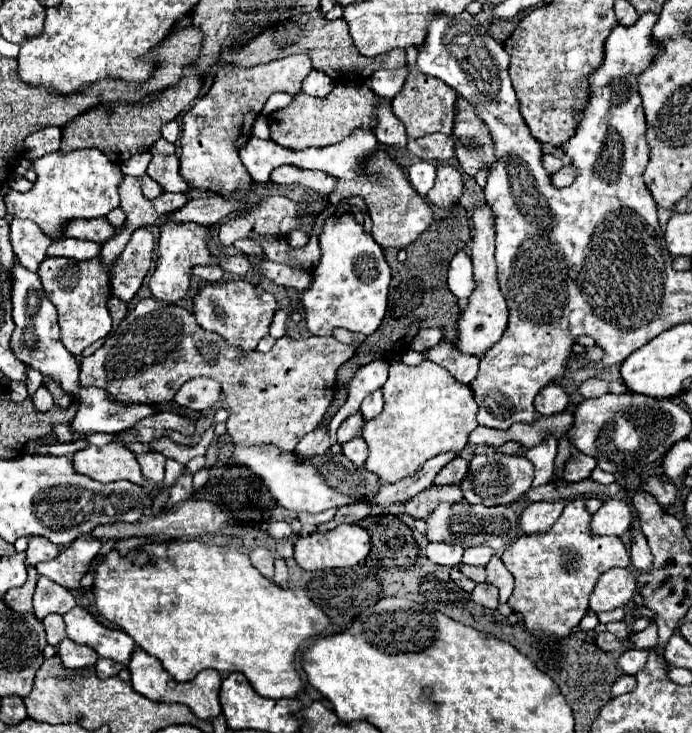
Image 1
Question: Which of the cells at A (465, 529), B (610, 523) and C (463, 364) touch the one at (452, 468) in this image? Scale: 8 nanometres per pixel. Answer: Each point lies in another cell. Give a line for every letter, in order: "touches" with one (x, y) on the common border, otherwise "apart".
A: apart
B: apart
C: apart

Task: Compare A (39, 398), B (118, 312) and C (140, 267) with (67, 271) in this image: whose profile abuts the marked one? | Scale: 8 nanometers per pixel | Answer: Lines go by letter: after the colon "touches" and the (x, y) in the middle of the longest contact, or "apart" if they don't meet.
A: apart
B: touches (110, 315)
C: touches (110, 286)

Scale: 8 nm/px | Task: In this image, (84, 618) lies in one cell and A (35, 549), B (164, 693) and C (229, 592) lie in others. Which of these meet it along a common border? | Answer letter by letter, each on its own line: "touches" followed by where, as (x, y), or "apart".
A: apart
B: touches (130, 655)
C: touches (128, 635)

